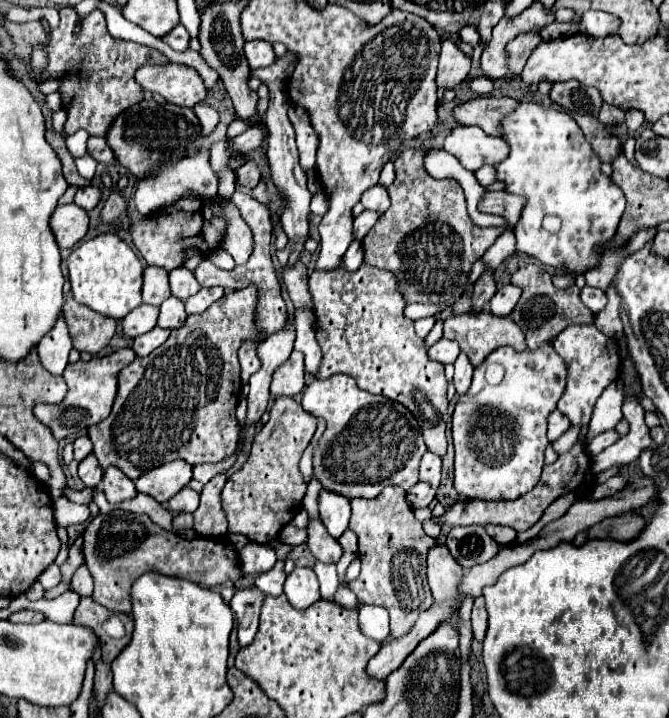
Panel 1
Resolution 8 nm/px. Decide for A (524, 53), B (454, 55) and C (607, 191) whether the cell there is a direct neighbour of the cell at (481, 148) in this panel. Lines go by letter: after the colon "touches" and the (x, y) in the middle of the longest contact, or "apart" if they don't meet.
A: apart
B: apart
C: touches (508, 149)

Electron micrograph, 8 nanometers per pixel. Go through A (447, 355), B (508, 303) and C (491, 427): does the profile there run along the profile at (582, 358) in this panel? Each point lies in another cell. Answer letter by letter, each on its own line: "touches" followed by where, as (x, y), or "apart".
A: apart
B: apart
C: touches (567, 371)

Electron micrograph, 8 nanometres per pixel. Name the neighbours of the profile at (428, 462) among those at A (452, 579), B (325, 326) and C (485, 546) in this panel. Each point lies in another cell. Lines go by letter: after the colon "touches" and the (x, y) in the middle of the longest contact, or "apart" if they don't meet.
A: apart
B: touches (434, 453)
C: apart

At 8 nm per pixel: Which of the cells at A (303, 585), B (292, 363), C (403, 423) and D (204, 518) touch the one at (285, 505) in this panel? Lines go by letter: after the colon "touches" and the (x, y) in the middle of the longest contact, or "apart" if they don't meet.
A: apart
B: touches (284, 396)
C: touches (307, 411)
D: touches (223, 507)

